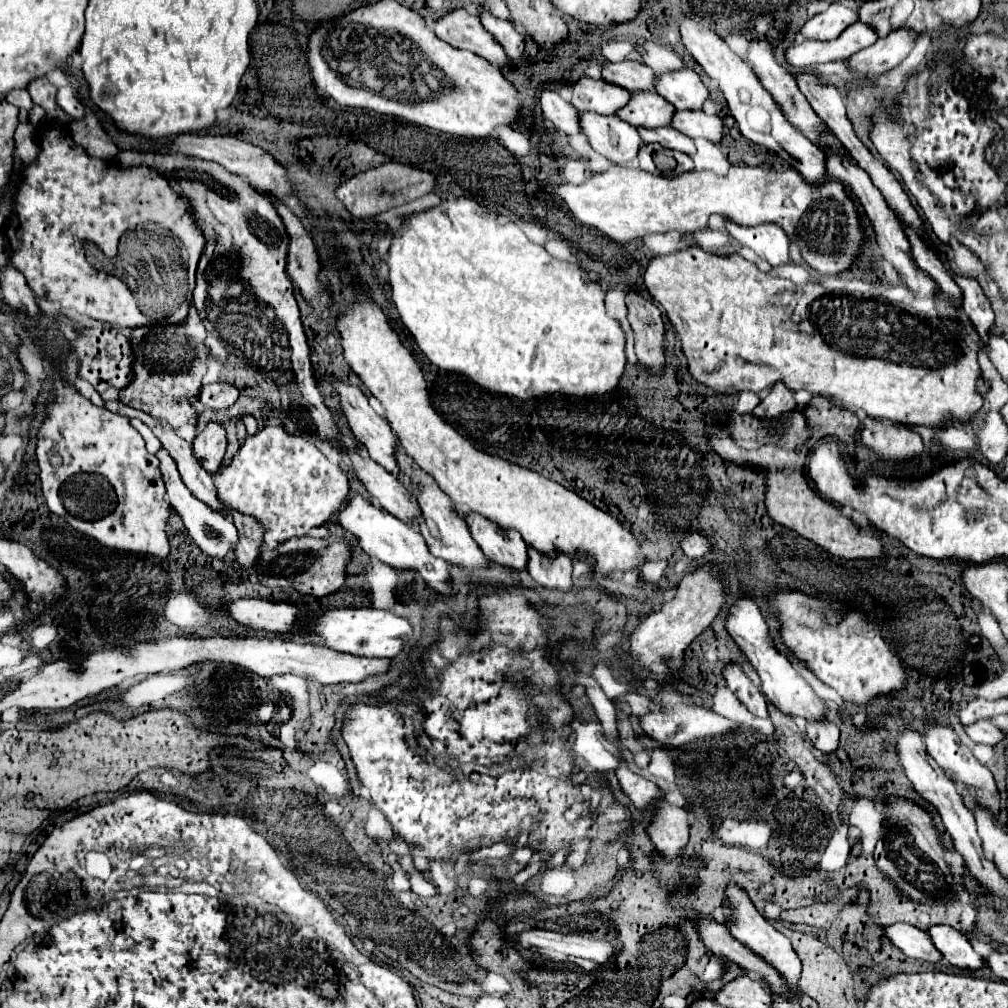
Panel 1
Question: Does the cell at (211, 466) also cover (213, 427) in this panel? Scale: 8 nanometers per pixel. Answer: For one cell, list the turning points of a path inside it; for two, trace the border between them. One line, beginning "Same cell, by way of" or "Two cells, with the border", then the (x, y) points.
Same cell, by way of (211, 447)

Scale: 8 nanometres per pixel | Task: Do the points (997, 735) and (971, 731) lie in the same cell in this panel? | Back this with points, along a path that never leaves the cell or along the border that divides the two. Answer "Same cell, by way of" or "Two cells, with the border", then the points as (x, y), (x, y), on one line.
Same cell, by way of (993, 736)

